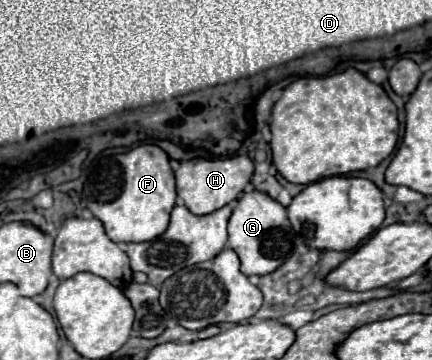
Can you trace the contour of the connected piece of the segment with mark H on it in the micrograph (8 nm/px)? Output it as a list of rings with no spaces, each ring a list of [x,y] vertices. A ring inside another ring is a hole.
[[[234,156],[226,160],[196,158],[190,162],[180,162],[180,168],[176,172],[178,198],[182,198],[184,206],[196,216],[212,214],[222,206],[226,206],[228,202],[236,200],[246,188],[246,184],[250,182],[252,174],[254,174],[254,164],[250,162],[248,156]]]

